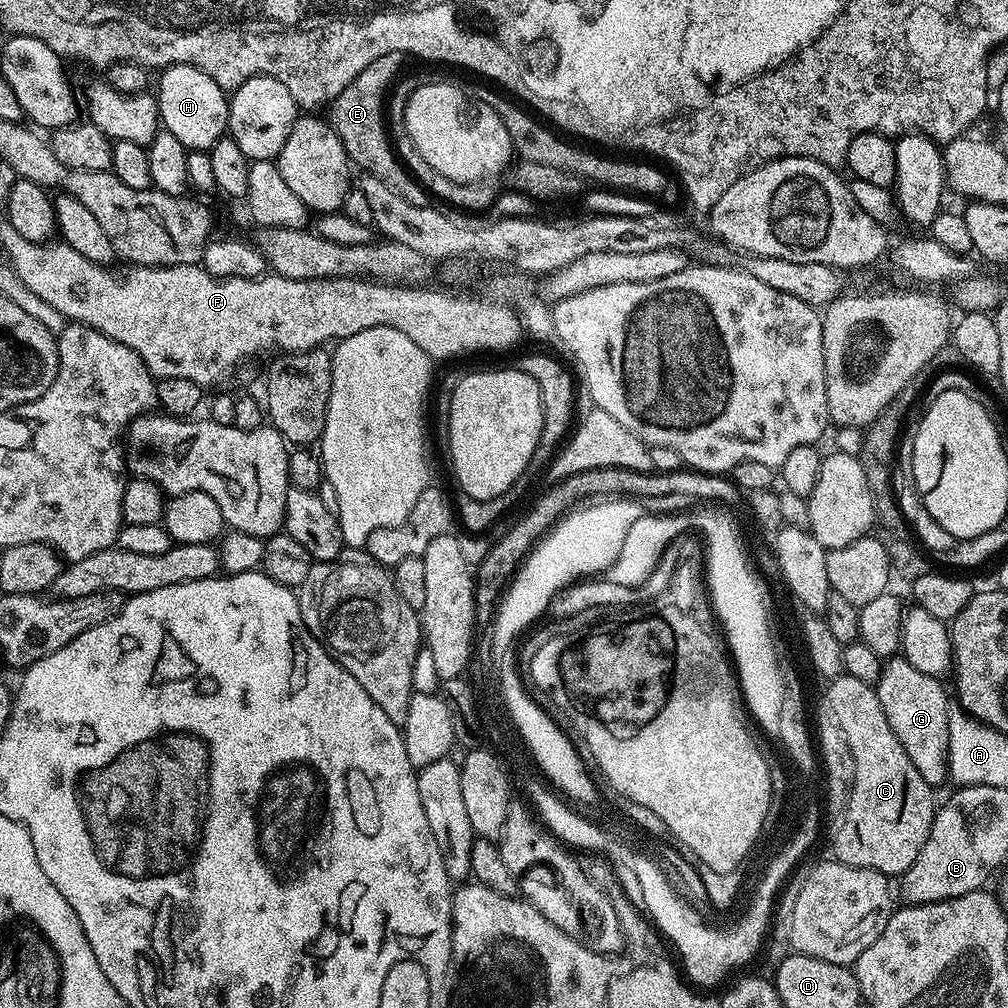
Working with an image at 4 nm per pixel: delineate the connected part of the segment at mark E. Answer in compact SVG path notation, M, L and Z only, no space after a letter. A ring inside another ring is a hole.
M391 52L382 54L382 58L369 60L365 68L360 69L358 78L338 94L330 105L330 123L338 134L342 146L346 150L349 161L361 169L361 173L376 176L386 182L395 192L402 194L406 202L413 206L429 206L430 196L423 184L404 167L399 156L394 151L390 133L386 127L386 99L384 95L392 84L392 79L400 72L400 63L406 60L405 53Z

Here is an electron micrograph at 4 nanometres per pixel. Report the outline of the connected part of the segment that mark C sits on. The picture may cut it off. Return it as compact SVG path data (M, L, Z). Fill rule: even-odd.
M841 674L827 686L832 690L832 705L848 732L853 752L856 752L859 775L856 782L856 793L853 797L847 824L838 834L830 837L831 855L841 864L878 870L889 878L903 877L904 873L914 866L918 854L922 854L922 846L926 846L926 838L930 834L931 824L935 820L938 800L932 797L933 785L925 782L922 774L914 770L914 762L906 758L906 750L902 750L902 742L890 730L890 722L886 722L886 714L882 711L882 702L878 702L878 694L873 685L858 682L858 678Z

